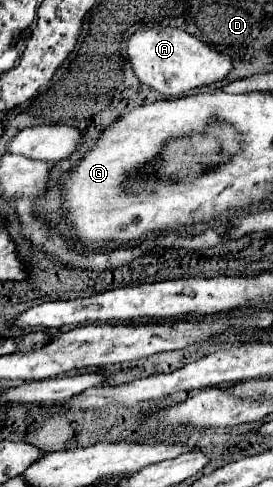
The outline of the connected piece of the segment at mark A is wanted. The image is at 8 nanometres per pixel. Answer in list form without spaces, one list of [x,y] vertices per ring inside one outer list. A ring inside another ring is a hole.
[[[143,25],[141,29],[137,29],[127,41],[127,59],[135,59],[131,61],[131,67],[141,83],[153,87],[155,91],[167,97],[179,97],[197,87],[221,81],[231,71],[229,55],[217,53],[197,37],[177,27],[165,27],[165,25],[155,27]]]

